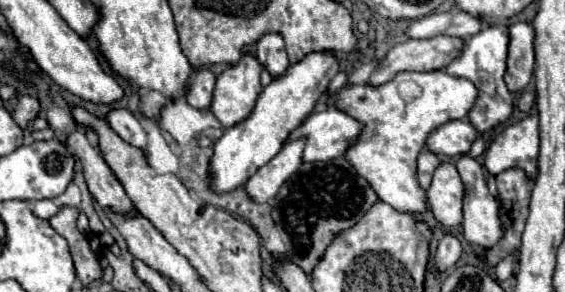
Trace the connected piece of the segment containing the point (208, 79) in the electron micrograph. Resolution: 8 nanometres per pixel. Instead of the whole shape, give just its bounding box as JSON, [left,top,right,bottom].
[187,69,215,109]

